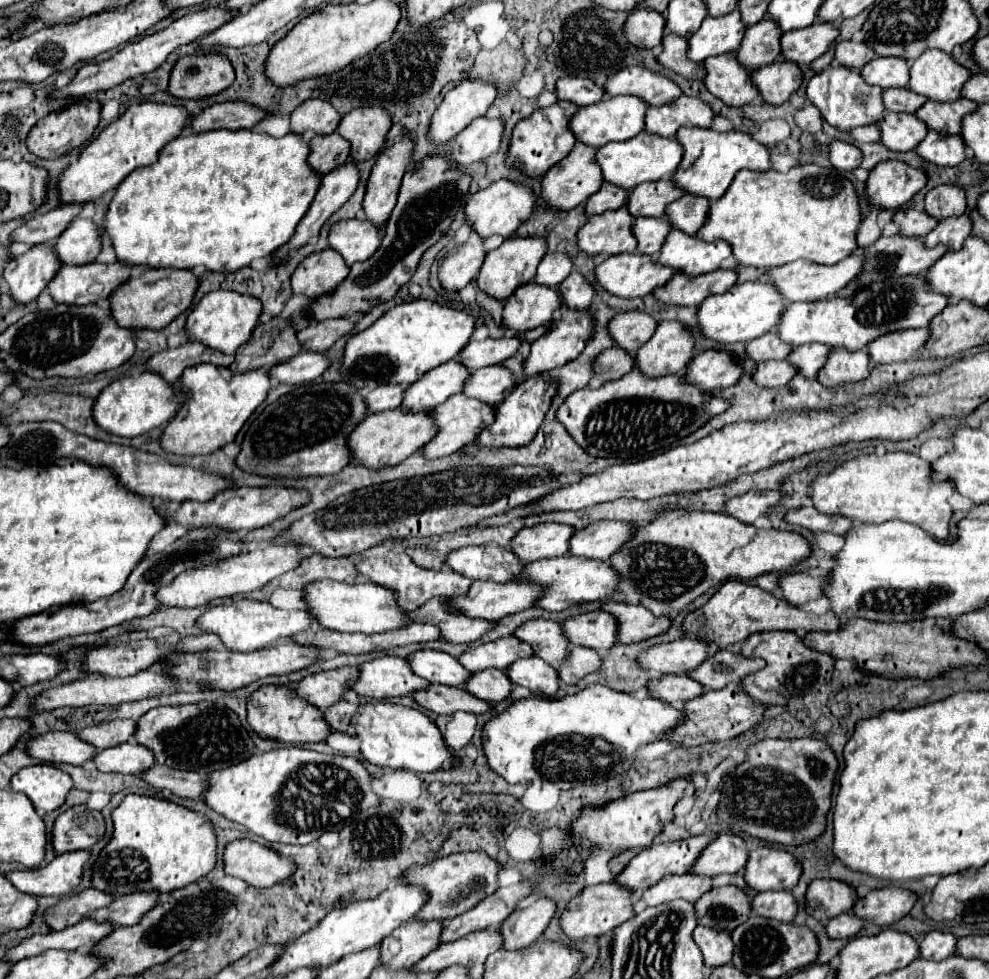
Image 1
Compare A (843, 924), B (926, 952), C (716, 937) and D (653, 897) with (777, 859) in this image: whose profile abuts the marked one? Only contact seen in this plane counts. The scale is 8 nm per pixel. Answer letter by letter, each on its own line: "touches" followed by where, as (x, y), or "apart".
A: apart
B: apart
C: apart
D: apart

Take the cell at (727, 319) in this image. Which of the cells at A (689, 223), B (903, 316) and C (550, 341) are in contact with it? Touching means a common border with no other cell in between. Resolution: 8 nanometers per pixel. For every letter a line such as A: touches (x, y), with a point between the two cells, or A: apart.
A: apart
B: touches (780, 315)
C: apart

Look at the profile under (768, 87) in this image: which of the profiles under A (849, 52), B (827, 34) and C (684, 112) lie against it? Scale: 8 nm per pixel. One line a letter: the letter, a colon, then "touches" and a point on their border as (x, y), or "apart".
A: apart
B: touches (792, 62)
C: apart

